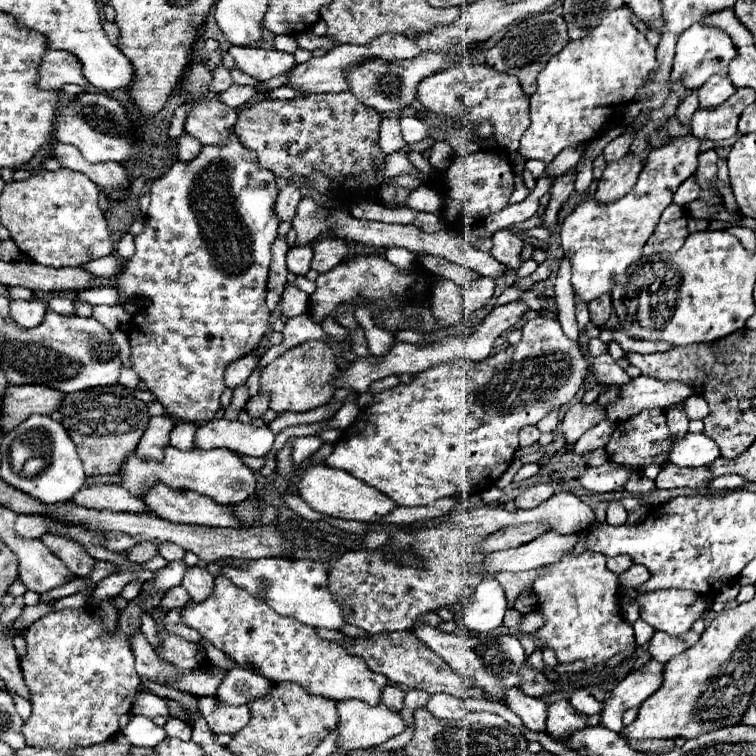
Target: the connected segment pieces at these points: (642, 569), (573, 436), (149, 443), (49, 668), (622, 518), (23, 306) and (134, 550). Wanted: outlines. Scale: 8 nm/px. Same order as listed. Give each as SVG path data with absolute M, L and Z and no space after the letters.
M634 564L619 576L618 581L619 585L624 588L638 588L649 578L650 573L645 566Z
M576 402L570 406L570 410L564 416L562 432L566 434L568 442L576 442L586 430L596 426L604 418L606 418L606 408L600 406L598 402L592 402L592 404Z
M156 416L150 420L138 448L136 454L144 456L144 458L152 458L152 460L160 460L164 446L168 446L168 436L172 430L172 420L168 416Z
M138 602L120 610L114 636L108 636L88 608L56 610L28 628L28 656L20 662L32 692L32 716L24 724L26 746L68 750L104 742L118 732L118 720L130 712L140 686L128 644L132 628L140 628L140 616Z
M610 502L606 520L608 520L610 524L626 524L626 520L628 520L628 512L624 510L624 506L622 506L620 502Z
M12 300L10 302L10 318L20 328L36 328L42 324L46 314L46 306L40 300Z
M144 542L144 544L136 544L132 548L128 548L124 552L124 556L132 562L132 564L146 564L148 560L152 560L158 554L158 546L152 542Z

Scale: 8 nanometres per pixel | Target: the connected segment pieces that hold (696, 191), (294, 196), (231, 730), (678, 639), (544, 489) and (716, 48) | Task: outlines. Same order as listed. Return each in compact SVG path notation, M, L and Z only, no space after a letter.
M688 178L678 190L676 190L676 196L674 196L674 204L680 204L680 206L686 206L694 200L698 200L700 196L700 186L694 182L694 178Z
M294 182L286 184L284 188L280 188L278 194L278 202L276 202L276 214L280 220L292 220L296 214L296 206L300 202L300 198L304 196L302 188L298 188Z
M214 696L198 698L198 706L214 734L236 734L250 720L248 706L230 706Z
M688 630L684 636L668 636L666 632L654 632L654 636L648 644L648 652L652 654L654 660L666 664L672 656L694 646L698 642L698 638L700 638L700 634L694 630Z
M538 484L538 486L530 486L526 488L524 492L520 492L514 502L516 502L516 508L520 510L530 510L530 508L536 508L540 506L544 500L548 500L550 496L554 494L552 486L550 484Z
M696 22L680 36L680 40L676 44L672 80L682 82L690 90L700 88L710 76L726 74L728 72L728 62L732 60L732 56L736 56L736 48L734 48L732 40L728 40L728 36L724 36L724 32L720 32L718 28L702 26L702 24Z

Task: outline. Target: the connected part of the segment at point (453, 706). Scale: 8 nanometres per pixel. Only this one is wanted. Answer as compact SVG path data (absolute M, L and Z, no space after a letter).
M434 694L428 704L426 710L442 720L460 720L466 714L466 706L462 698L450 696L450 694Z

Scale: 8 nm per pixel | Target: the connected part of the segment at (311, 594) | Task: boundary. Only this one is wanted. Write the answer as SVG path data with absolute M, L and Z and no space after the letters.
M258 558L246 566L220 564L220 574L230 578L236 586L244 588L252 596L258 594L280 616L292 616L302 624L338 630L346 624L340 602L332 600L328 592L328 572L314 560L284 560L284 558Z

